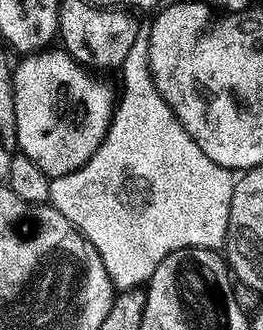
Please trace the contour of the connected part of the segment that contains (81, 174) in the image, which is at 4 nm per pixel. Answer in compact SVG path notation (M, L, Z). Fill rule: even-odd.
M140 33L135 37L134 44L127 52L126 59L119 68L121 74L121 87L125 92L120 92L119 98L115 103L113 112L113 121L109 125L109 132L105 135L105 140L99 145L99 149L78 171L72 171L66 175L55 175L49 180L48 202L63 215L67 221L73 223L75 229L82 235L88 246L92 248L98 259L101 259L106 267L113 282L114 288L118 292L127 290L129 287L137 287L148 282L148 279L155 273L159 261L167 257L172 251L178 251L184 247L202 247L208 251L217 251L225 246L225 234L229 224L229 214L231 213L231 193L235 182L234 172L229 168L211 161L203 149L189 136L181 123L173 117L173 111L166 105L165 99L158 93L157 88L153 86L153 75L149 72L149 37L148 34Z

